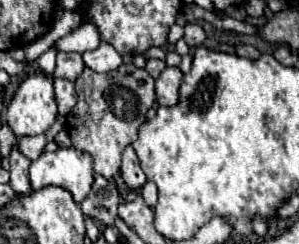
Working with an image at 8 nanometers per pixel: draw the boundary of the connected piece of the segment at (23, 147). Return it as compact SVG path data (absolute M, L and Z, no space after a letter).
M58 116L58 120L54 122L54 126L48 130L48 132L42 132L42 134L36 134L36 136L24 136L20 142L18 142L18 150L30 158L30 160L36 160L42 152L44 152L44 146L48 144L48 140L52 140L60 128L64 126L64 118Z

